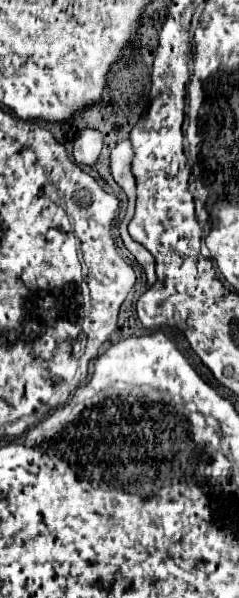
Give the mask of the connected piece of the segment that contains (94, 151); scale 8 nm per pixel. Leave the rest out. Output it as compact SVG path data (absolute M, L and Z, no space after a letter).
M97 130L79 132L79 136L75 138L75 144L73 144L75 162L81 164L81 166L95 168L99 154L101 154L101 146L103 146L101 132L97 132Z

